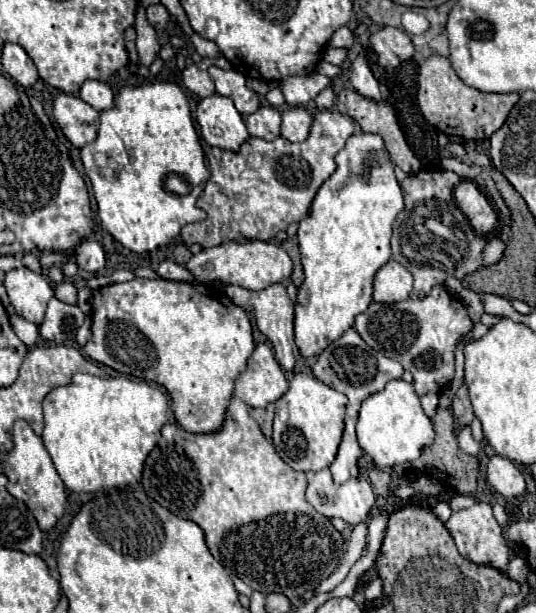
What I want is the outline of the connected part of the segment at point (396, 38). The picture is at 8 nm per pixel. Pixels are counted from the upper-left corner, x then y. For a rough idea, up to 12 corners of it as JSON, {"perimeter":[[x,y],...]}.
{"perimeter":[[381,28],[371,46],[381,66],[399,68],[415,54],[411,38]]}

